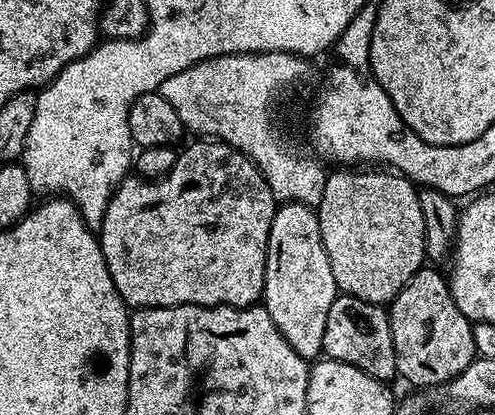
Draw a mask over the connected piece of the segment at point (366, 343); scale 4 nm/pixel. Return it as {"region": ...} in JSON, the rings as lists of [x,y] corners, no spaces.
{"region":[[[338,294],[327,312],[327,329],[323,329],[321,350],[328,358],[355,365],[355,369],[363,369],[363,373],[376,379],[390,381],[398,378],[389,313],[380,303],[368,303],[359,297]]]}

